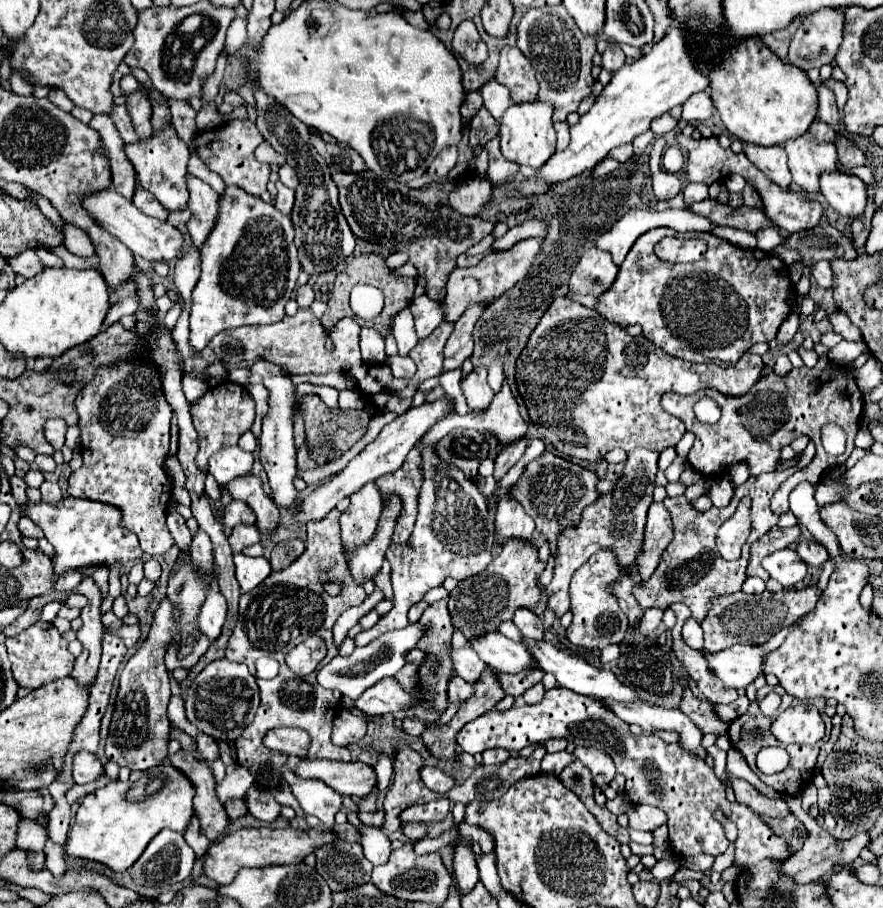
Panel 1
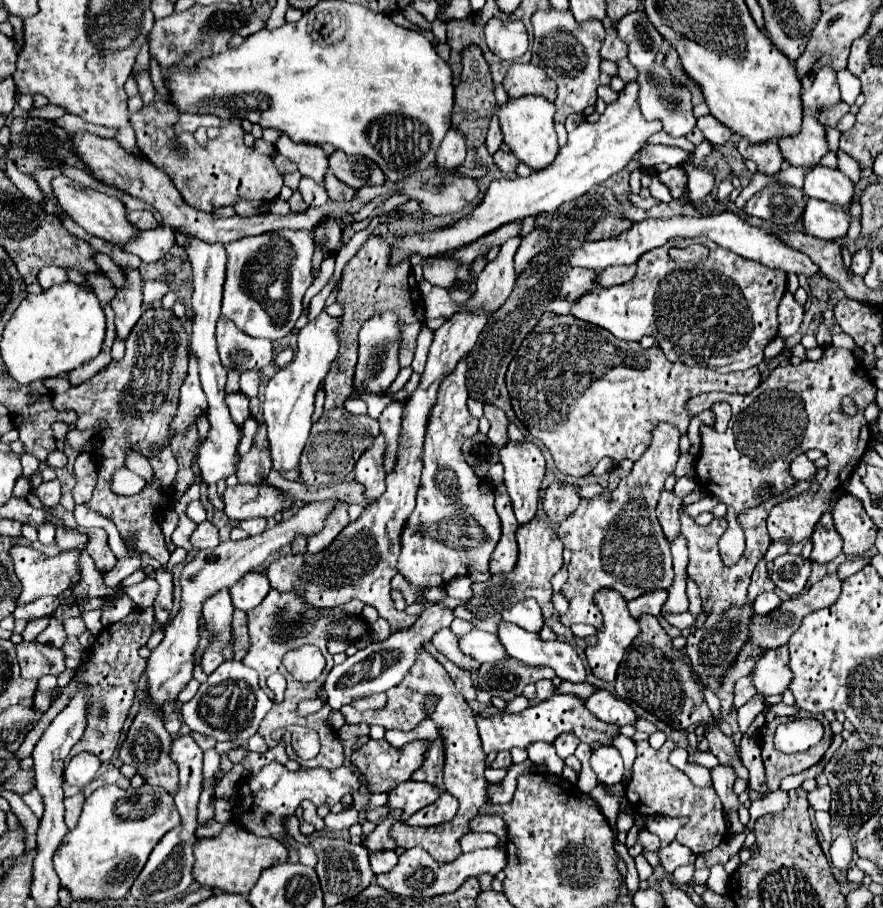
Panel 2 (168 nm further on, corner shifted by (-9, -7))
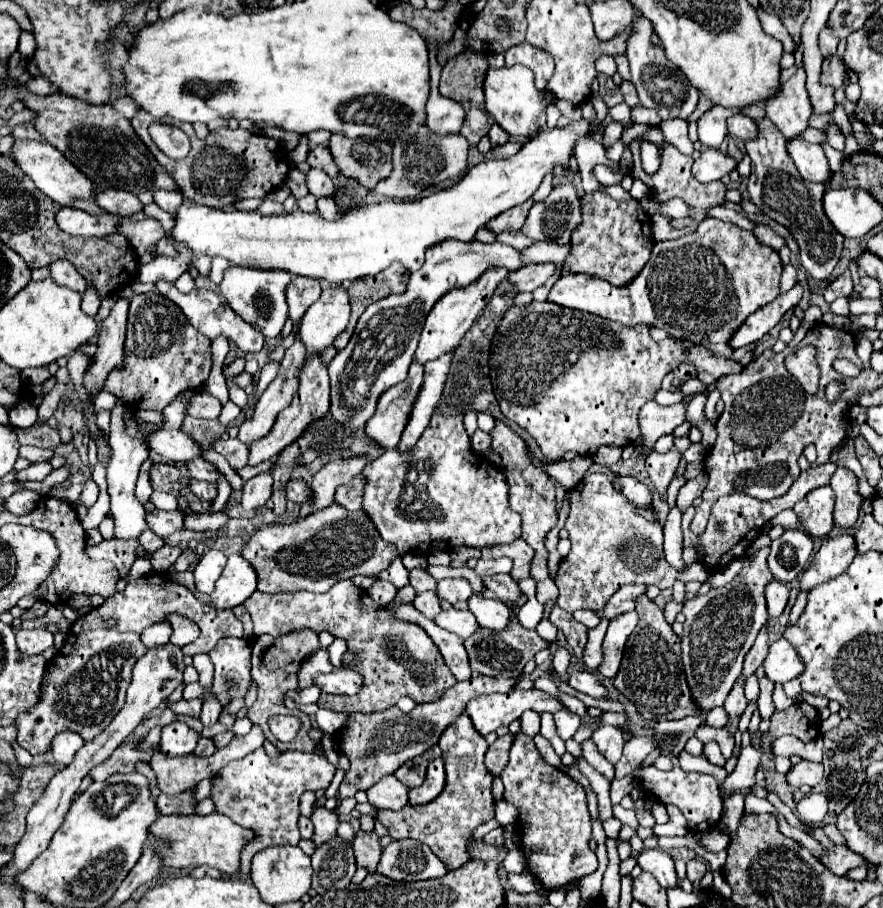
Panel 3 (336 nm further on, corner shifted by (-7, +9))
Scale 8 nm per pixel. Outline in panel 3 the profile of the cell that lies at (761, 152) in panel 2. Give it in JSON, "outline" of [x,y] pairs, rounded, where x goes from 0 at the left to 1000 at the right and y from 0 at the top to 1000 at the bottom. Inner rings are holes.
{"outline":[[[831,126],[824,130],[824,148],[840,154],[849,154],[852,150],[856,150],[856,137],[847,128]]]}

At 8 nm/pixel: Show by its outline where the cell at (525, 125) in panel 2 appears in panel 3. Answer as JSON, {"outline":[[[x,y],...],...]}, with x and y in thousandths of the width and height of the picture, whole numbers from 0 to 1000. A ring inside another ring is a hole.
{"outline":[[[593,73],[580,75],[553,75],[548,88],[548,117],[578,150],[605,150],[618,139],[618,108],[616,101],[607,99],[602,79]]]}

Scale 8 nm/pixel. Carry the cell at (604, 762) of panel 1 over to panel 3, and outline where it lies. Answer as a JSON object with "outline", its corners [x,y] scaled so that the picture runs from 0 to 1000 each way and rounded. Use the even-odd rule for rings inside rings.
{"outline":[[[682,800],[670,808],[670,815],[677,824],[677,828],[693,841],[698,841],[704,833],[704,822],[707,822],[707,813],[704,813],[704,802],[698,800]]]}

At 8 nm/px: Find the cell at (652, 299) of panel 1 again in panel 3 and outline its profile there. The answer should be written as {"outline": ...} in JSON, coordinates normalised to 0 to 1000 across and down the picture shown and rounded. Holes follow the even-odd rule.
{"outline":[[[800,240],[788,256],[777,258],[768,264],[743,267],[738,273],[738,282],[729,297],[707,317],[698,317],[682,306],[670,306],[666,302],[636,302],[630,313],[623,317],[618,330],[632,337],[659,341],[675,346],[680,350],[689,350],[702,355],[707,359],[743,359],[757,366],[763,374],[781,374],[784,379],[793,379],[811,390],[827,392],[831,385],[824,381],[827,370],[840,359],[840,355],[856,344],[861,337],[874,333],[883,324],[883,302],[886,289],[879,275],[858,269],[856,260],[836,251],[834,247],[824,247],[811,240]],[[738,297],[738,333],[736,333],[736,317],[734,306]]]}

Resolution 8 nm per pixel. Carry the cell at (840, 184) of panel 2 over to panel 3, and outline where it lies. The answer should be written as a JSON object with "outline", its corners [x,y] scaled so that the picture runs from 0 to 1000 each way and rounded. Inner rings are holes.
{"outline":[[[899,150],[897,154],[890,154],[890,167],[911,198],[933,203],[940,200],[942,189],[929,159],[915,159],[906,150]]]}

